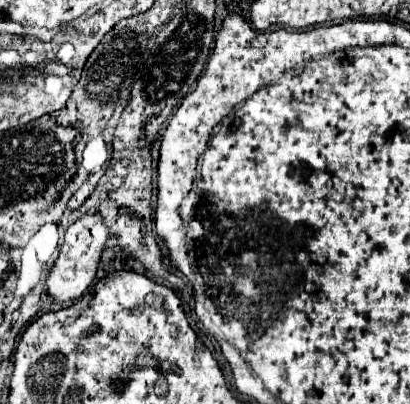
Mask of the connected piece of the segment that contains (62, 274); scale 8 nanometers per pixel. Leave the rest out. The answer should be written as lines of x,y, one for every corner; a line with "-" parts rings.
100,213
94,215
84,215
78,221
74,221
68,229
66,229
66,237
64,237
64,245
60,251
60,257
56,259
50,275
48,275
48,293
54,297
54,301
64,303
64,301
72,301
78,299
94,281
96,271
98,271
98,263
100,263
100,255
104,251
104,245
108,241
110,229
104,223
104,217

